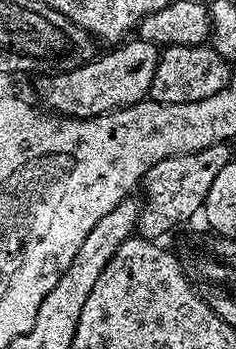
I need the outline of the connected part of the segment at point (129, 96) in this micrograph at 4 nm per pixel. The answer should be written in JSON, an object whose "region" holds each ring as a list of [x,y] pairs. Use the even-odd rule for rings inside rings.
{"region":[[[126,39],[107,49],[110,50],[103,57],[102,54],[95,56],[94,60],[79,69],[53,74],[42,89],[41,104],[64,117],[99,117],[114,109],[147,100],[152,75],[156,75],[158,66],[159,46],[141,39]]]}

